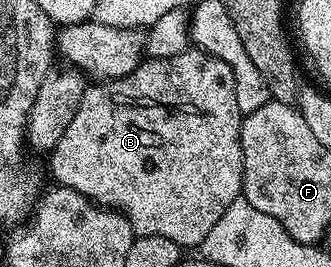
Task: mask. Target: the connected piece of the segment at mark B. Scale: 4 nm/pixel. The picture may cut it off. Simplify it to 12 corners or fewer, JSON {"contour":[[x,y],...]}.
{"contour":[[189,47],[89,84],[56,185],[203,246],[241,196],[234,71]]}

